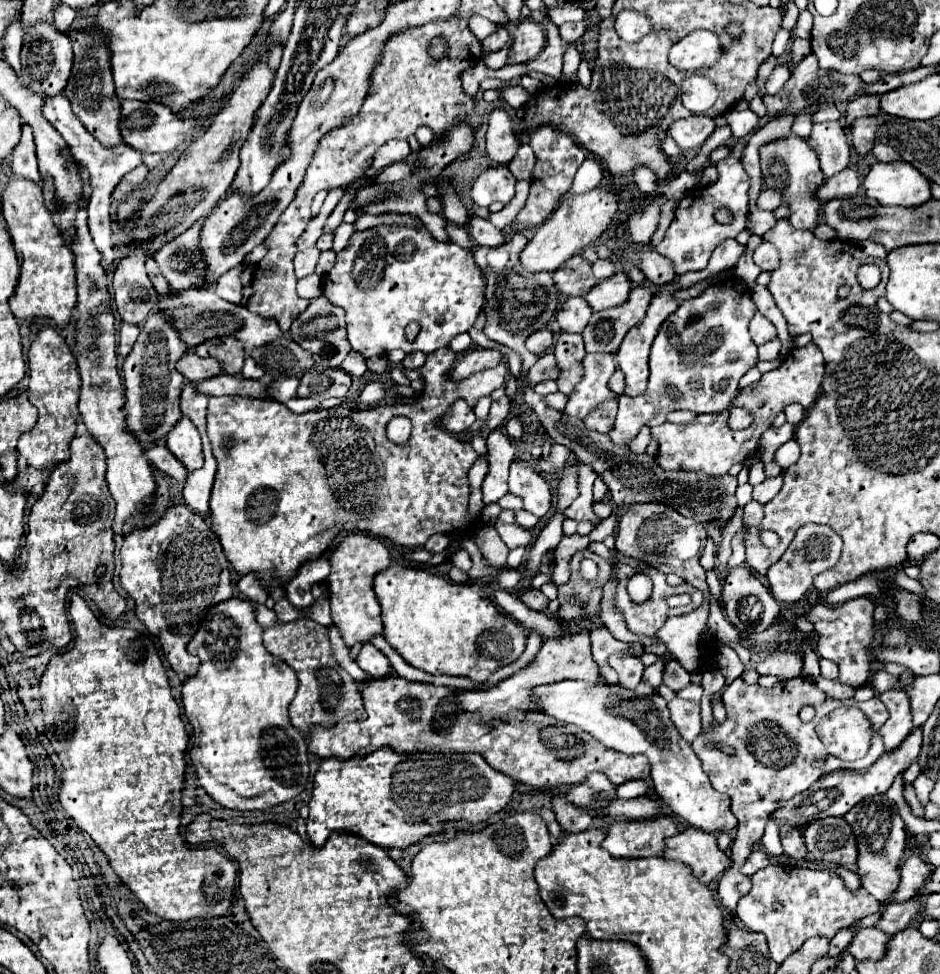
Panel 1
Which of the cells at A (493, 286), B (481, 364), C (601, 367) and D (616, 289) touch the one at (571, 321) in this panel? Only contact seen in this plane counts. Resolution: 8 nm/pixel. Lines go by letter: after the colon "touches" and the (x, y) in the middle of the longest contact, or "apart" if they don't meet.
A: touches (556, 311)
B: apart
C: apart
D: touches (589, 304)

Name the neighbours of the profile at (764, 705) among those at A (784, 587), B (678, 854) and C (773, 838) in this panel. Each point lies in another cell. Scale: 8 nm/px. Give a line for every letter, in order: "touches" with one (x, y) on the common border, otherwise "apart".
A: apart
B: touches (729, 866)
C: touches (765, 827)

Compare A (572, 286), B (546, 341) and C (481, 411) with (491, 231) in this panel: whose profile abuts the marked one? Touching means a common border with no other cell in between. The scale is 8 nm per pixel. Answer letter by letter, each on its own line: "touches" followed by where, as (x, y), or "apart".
A: apart
B: apart
C: apart

